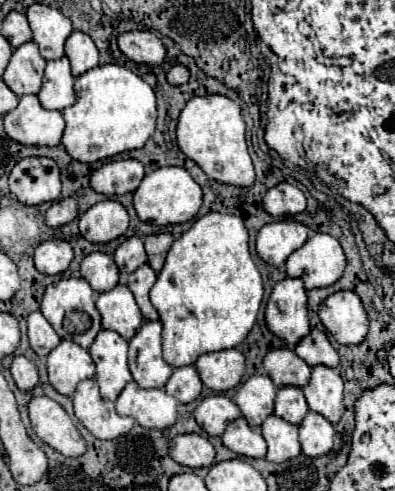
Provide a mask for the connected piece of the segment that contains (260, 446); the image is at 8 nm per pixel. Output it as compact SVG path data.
M237 418L227 424L223 432L223 444L243 456L249 458L265 458L267 444L259 428L251 428L245 418Z

